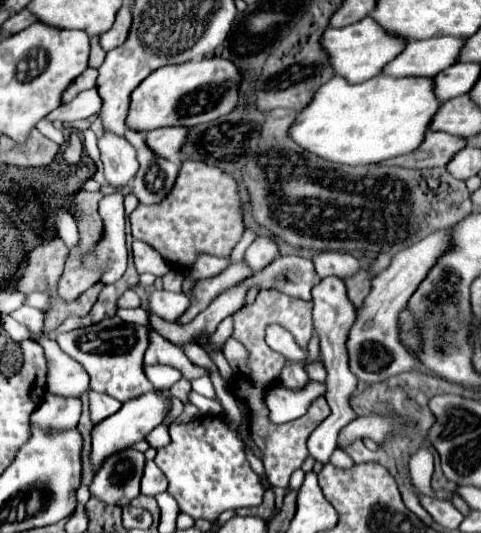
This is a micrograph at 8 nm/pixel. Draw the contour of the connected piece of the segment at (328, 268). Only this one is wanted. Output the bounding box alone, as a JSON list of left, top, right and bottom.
[311,251,359,279]

